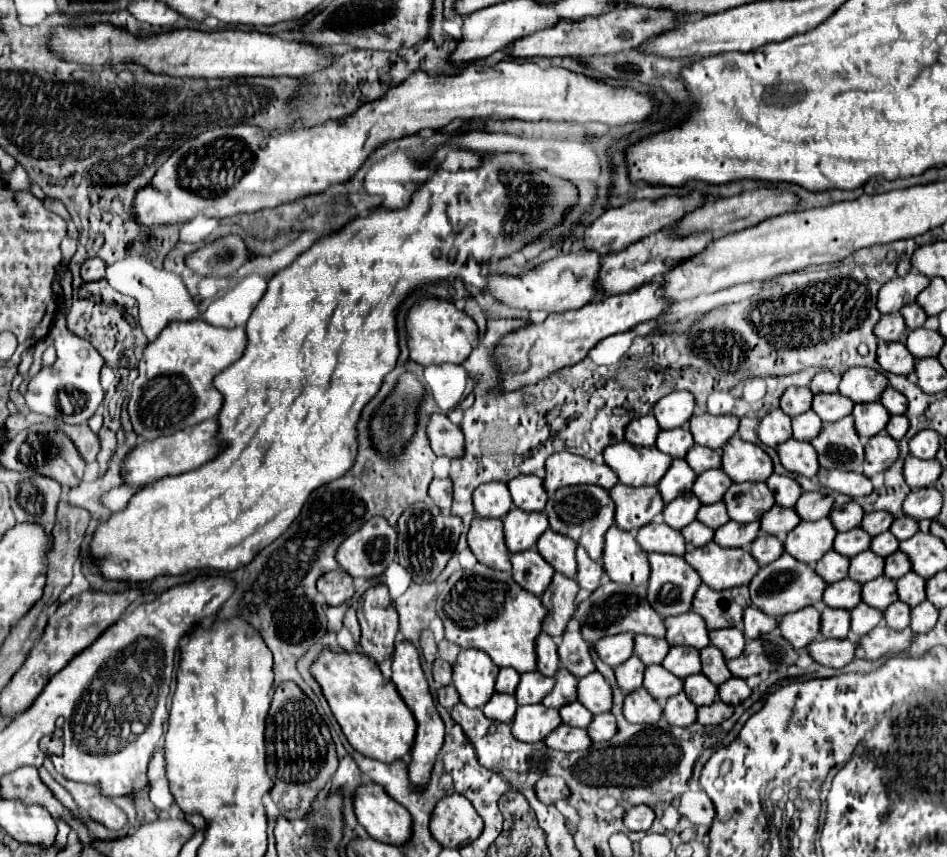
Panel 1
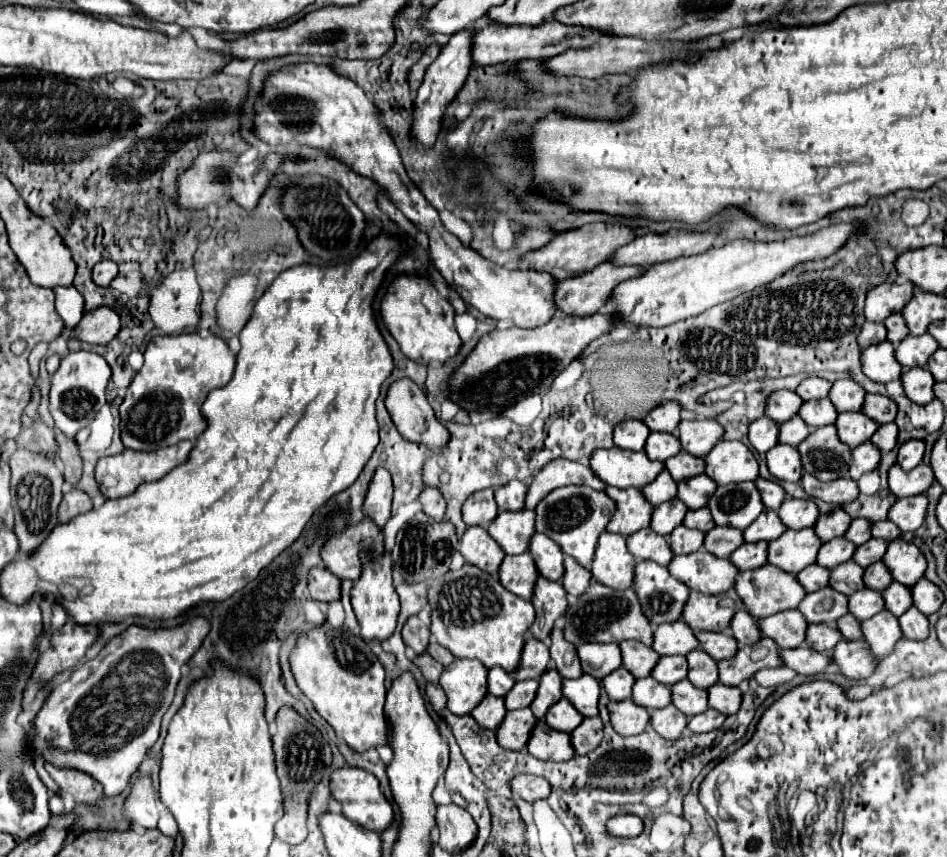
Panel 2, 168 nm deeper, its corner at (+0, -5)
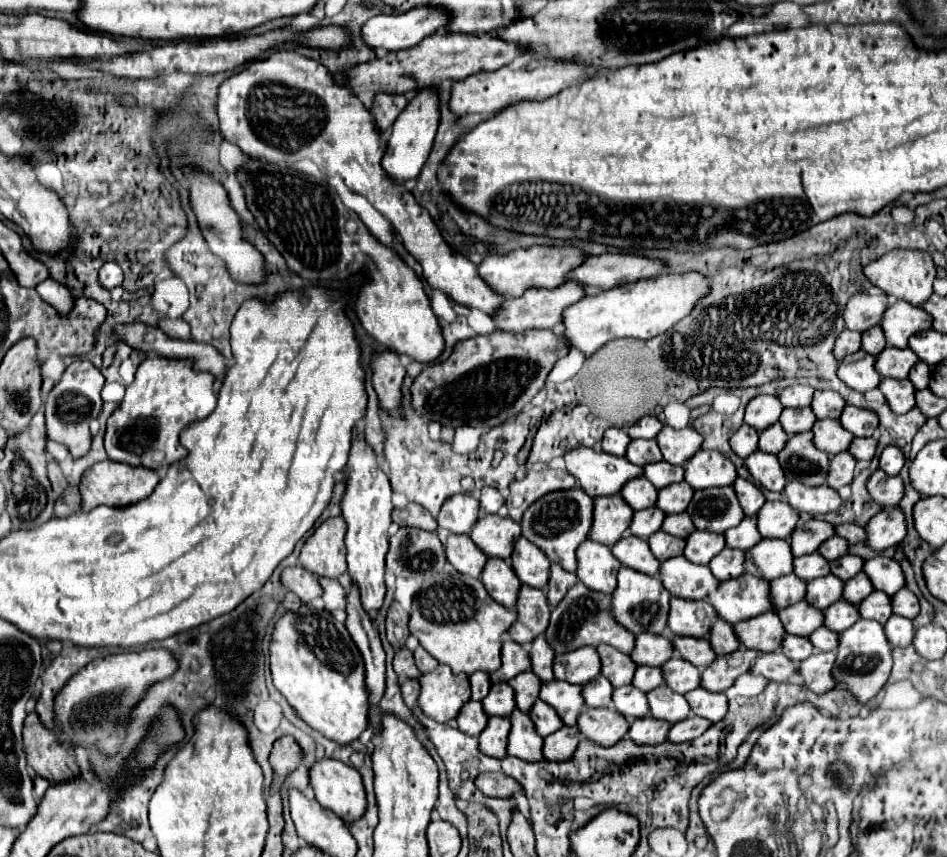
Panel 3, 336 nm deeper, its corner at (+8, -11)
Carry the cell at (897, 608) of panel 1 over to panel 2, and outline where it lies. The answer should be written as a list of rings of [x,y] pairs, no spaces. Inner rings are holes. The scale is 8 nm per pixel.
[[[880,611],[872,619],[862,621],[862,631],[864,631],[864,639],[870,645],[870,651],[878,659],[884,659],[886,655],[890,655],[896,641],[902,637],[898,617],[888,615],[888,611]]]

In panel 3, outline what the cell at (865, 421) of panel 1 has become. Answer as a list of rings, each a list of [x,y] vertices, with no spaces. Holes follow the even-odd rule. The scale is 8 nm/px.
[[[836,419],[816,421],[812,427],[812,433],[814,433],[816,449],[820,449],[828,455],[836,455],[840,451],[846,451],[854,439],[852,433],[842,429],[842,425]]]

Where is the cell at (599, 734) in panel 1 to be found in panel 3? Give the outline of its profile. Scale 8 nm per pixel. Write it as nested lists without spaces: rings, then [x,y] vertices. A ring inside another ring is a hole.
[[[562,727],[556,733],[544,737],[544,759],[568,761],[578,747],[578,729]]]

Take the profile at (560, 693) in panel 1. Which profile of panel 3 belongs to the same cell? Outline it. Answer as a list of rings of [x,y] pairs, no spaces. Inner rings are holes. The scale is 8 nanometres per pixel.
[[[524,671],[516,677],[512,677],[508,681],[508,685],[514,689],[514,699],[516,699],[516,707],[522,713],[528,713],[528,709],[532,707],[532,703],[538,699],[540,693],[540,679],[532,673],[532,671]]]

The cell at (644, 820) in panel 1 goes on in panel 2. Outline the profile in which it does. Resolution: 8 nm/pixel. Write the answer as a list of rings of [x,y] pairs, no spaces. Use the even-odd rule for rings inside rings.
[[[622,813],[622,815],[612,817],[606,823],[606,827],[612,835],[620,835],[620,837],[638,837],[644,831],[642,819],[632,813]]]

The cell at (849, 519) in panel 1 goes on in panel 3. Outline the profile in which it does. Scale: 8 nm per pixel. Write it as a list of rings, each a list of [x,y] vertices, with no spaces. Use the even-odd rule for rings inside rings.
[[[810,519],[804,525],[798,525],[790,535],[790,549],[794,557],[814,553],[828,537],[832,537],[832,525],[826,521]]]

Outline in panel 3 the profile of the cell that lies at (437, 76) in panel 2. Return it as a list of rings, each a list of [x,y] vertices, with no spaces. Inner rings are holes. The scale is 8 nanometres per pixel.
[[[434,89],[418,91],[418,95],[410,101],[410,105],[398,115],[398,119],[392,127],[388,145],[386,145],[386,153],[382,157],[382,167],[394,183],[404,185],[406,181],[416,179],[420,175],[420,169],[426,163],[430,149],[432,149],[432,141],[434,141],[434,135],[438,129],[438,119],[440,119],[438,97],[436,97]]]

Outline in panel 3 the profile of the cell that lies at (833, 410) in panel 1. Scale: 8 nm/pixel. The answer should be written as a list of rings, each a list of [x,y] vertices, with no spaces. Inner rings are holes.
[[[810,407],[804,409],[784,409],[780,415],[780,425],[788,435],[800,433],[800,431],[810,431],[814,425],[816,417]]]

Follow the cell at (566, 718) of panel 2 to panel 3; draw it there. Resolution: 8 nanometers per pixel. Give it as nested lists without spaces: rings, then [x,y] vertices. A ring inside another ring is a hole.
[[[540,699],[534,701],[534,705],[532,705],[532,709],[528,711],[528,715],[530,715],[530,719],[532,719],[534,727],[536,727],[536,733],[538,733],[540,737],[550,735],[550,733],[554,733],[556,729],[560,729],[560,727],[564,725],[564,723],[560,721],[560,717],[556,717],[556,711],[550,709],[550,707],[548,707],[544,701],[540,701]]]

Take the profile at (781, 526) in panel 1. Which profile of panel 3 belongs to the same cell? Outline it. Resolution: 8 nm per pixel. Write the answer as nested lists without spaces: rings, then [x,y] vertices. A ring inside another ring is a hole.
[[[744,517],[744,521],[724,533],[726,547],[748,551],[752,545],[760,541],[760,533],[756,529],[756,517]]]

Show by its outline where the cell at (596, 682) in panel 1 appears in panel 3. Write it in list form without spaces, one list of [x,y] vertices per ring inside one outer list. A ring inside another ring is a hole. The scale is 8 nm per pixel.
[[[542,681],[540,699],[546,701],[562,719],[564,725],[576,725],[580,707],[584,705],[580,685],[568,685],[566,681]]]

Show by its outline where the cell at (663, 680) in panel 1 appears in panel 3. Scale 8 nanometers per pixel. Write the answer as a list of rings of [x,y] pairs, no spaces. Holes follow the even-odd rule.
[[[632,685],[614,689],[612,703],[614,703],[614,709],[626,719],[638,719],[638,717],[648,715],[646,693],[642,693],[640,689],[634,689]]]

